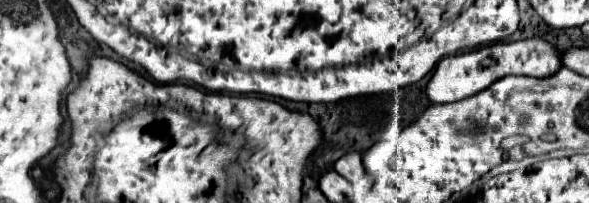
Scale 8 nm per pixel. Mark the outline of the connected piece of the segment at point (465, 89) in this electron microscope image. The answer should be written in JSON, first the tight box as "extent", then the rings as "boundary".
{"extent":[427,38,559,104],"boundary":[[[531,38],[531,40],[519,40],[519,42],[499,42],[499,44],[491,44],[491,46],[483,46],[479,50],[473,52],[465,52],[465,54],[457,54],[457,56],[447,56],[443,58],[429,84],[427,84],[427,98],[433,104],[445,104],[445,102],[457,102],[463,100],[467,96],[473,96],[481,90],[485,90],[489,84],[493,84],[495,80],[503,78],[503,76],[511,76],[511,74],[523,74],[523,76],[551,76],[553,72],[557,72],[559,68],[559,54],[557,50],[541,40],[541,38]]]}

